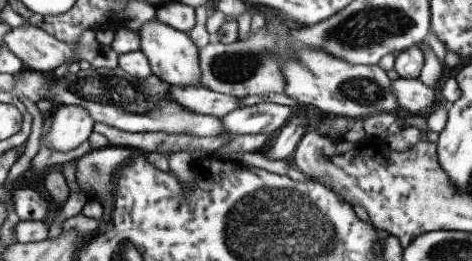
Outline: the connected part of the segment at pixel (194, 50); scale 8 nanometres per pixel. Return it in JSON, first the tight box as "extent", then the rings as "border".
{"extent":[139,19,202,85],"border":[[[157,19],[149,20],[139,29],[141,33],[142,53],[149,59],[151,73],[157,75],[163,82],[172,85],[201,85],[202,70],[199,64],[199,48],[192,42],[189,33],[174,29],[172,26],[160,23]]]}

